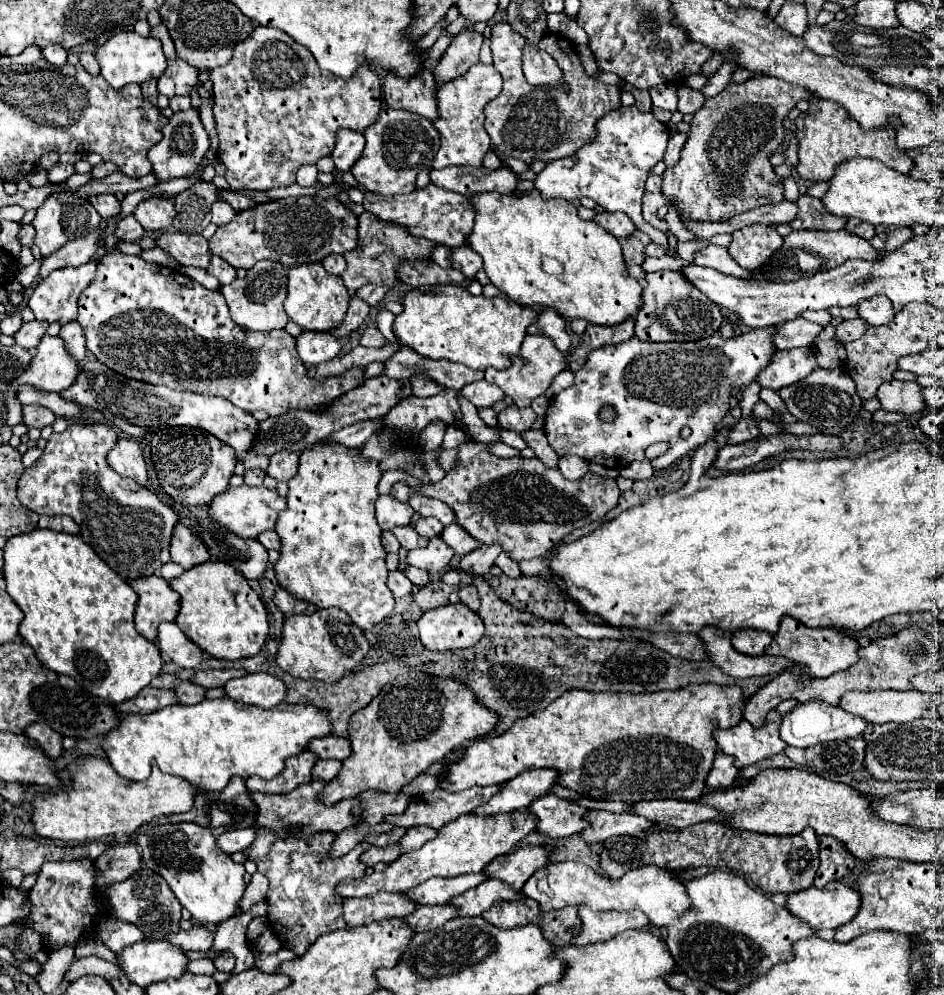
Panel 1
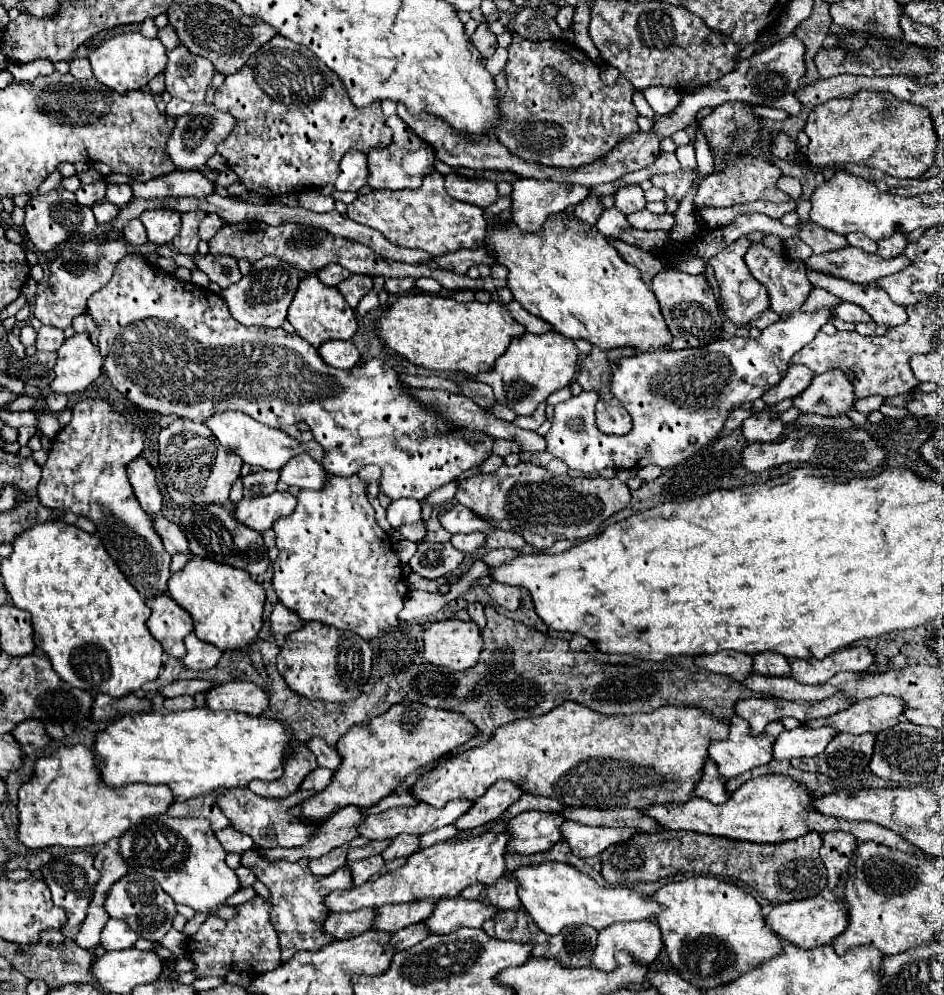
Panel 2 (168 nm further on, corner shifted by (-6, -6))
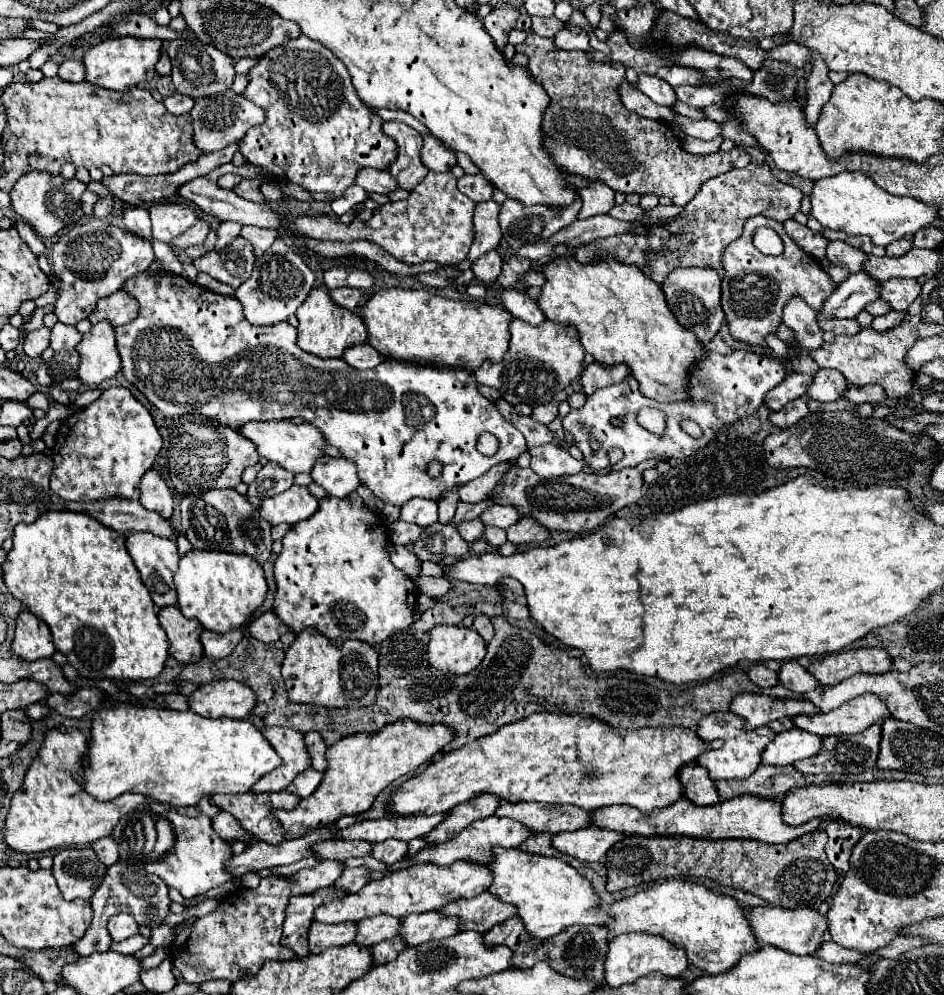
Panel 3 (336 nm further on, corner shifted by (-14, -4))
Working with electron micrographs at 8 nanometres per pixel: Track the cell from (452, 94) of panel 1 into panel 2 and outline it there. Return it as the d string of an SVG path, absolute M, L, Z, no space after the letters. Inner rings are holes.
M498 47L498 49L494 51L494 55L492 55L490 59L486 59L486 69L488 69L492 75L498 75L498 73L504 69L506 59L508 59L508 51L506 51L504 47Z

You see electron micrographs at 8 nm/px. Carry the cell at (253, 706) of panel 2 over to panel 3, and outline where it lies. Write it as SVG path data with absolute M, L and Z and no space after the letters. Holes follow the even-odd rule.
M212 681L188 697L190 709L202 717L244 719L254 709L254 691L240 681Z

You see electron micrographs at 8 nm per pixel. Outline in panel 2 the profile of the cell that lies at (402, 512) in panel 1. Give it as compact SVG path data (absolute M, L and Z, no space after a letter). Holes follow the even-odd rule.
M400 499L392 501L388 507L388 521L394 529L406 523L418 523L422 519L422 505L414 499Z

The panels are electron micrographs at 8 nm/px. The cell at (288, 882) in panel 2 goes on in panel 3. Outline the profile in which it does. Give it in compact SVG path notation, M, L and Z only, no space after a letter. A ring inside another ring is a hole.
M336 887L318 889L308 895L294 895L286 907L284 931L282 931L282 945L288 945L298 957L310 955L306 933L310 931L310 923L314 921L314 909L330 899L340 899L346 893Z

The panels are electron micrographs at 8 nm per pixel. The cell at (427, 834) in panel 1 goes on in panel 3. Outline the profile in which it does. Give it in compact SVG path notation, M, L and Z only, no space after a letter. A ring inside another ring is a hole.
M386 839L378 845L374 845L374 849L372 849L372 855L384 863L398 863L406 857L406 853L408 853L408 843L398 841L398 839Z

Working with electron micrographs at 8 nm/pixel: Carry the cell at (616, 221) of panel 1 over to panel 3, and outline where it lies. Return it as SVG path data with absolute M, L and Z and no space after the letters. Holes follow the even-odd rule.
M628 203L616 205L614 209L610 209L608 215L616 217L616 219L622 219L622 221L632 221L632 219L642 219L644 217L642 207L634 207L634 205L628 205Z

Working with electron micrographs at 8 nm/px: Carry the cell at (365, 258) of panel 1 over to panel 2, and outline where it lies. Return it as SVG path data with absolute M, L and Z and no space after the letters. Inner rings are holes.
M352 275L350 279L342 281L336 289L344 295L346 303L348 303L352 309L356 309L358 303L360 303L360 299L362 299L368 291L372 291L372 279L370 279L368 275Z

